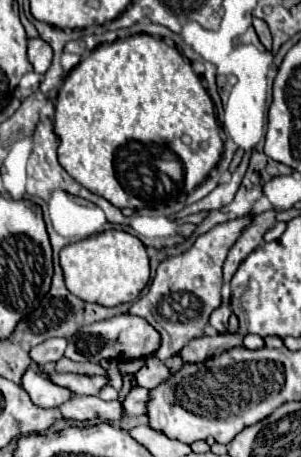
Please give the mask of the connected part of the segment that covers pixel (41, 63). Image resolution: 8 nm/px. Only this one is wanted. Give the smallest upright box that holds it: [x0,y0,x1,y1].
[27,39,53,75]

